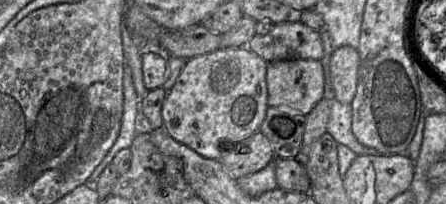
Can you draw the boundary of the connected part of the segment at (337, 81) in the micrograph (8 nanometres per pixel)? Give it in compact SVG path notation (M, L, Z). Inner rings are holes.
M350 46L336 48L329 62L335 99L351 104L357 88L359 53Z

